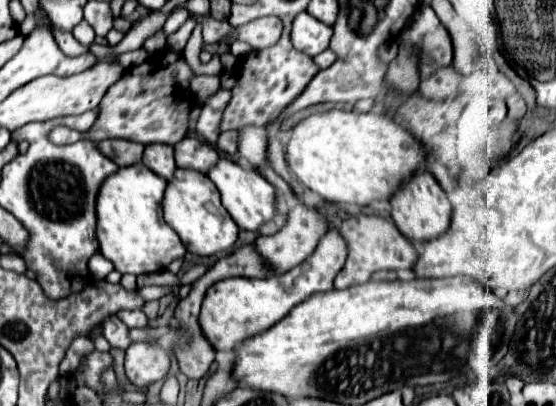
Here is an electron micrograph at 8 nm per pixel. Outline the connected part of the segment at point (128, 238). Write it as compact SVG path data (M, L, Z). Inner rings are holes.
M129 165L117 169L103 181L97 195L97 241L99 251L113 261L119 273L155 273L167 269L173 259L185 255L185 247L179 235L165 223L161 211L161 199L167 181L157 177L145 165Z

